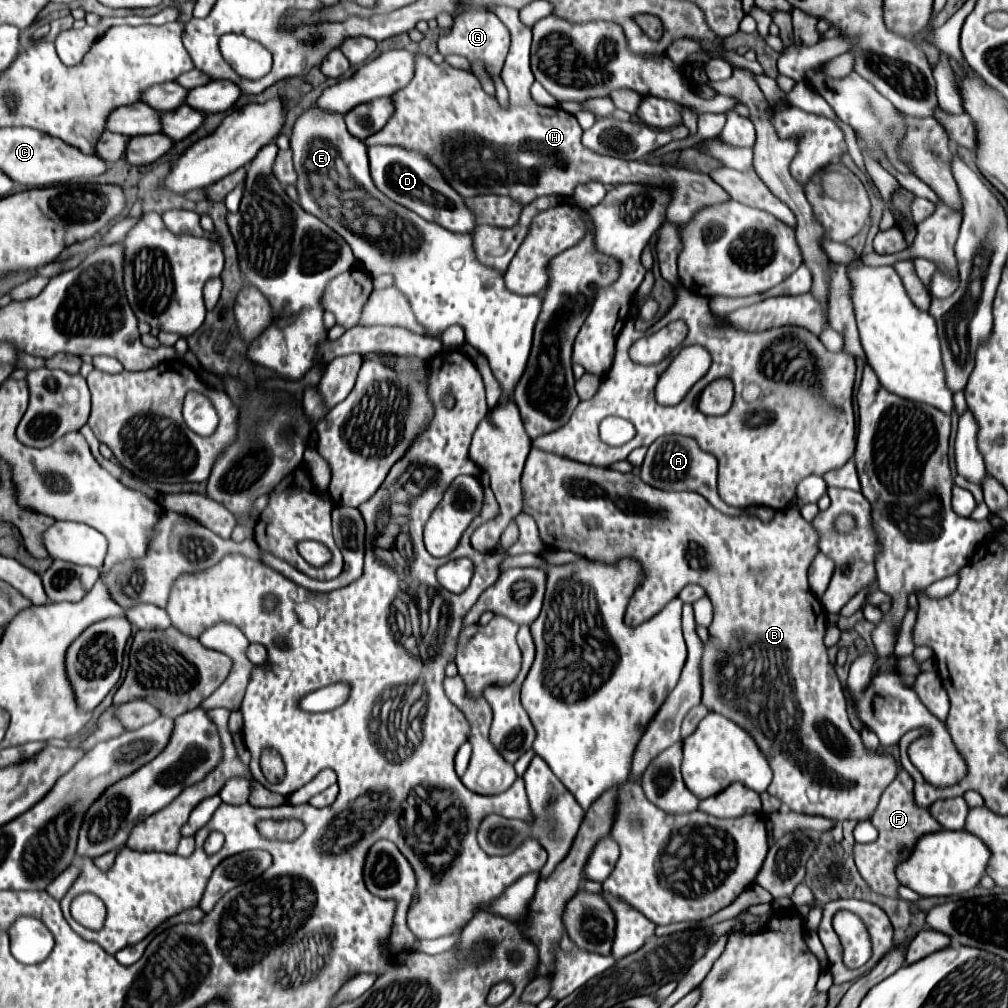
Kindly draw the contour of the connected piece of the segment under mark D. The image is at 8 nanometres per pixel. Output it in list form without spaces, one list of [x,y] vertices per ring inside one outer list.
[[[372,146],[368,148],[370,174],[376,188],[392,202],[420,214],[420,218],[428,222],[436,222],[452,232],[472,232],[474,230],[474,214],[464,204],[462,196],[456,194],[448,182],[442,178],[438,168],[434,168],[428,158],[416,152],[408,152],[398,146]]]

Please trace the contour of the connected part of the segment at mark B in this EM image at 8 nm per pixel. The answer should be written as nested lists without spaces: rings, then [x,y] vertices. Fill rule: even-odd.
[[[532,448],[530,454],[528,454],[528,460],[526,460],[526,466],[524,466],[524,472],[522,472],[522,494],[524,494],[524,510],[522,512],[536,520],[538,530],[540,530],[540,540],[544,542],[546,548],[570,550],[574,554],[582,554],[586,558],[596,558],[596,560],[608,562],[608,564],[616,562],[616,560],[620,560],[624,556],[632,556],[632,558],[642,562],[644,570],[648,570],[646,572],[648,578],[636,590],[636,594],[632,596],[632,600],[628,604],[628,610],[626,610],[626,624],[628,626],[638,626],[644,620],[652,618],[672,598],[678,597],[678,592],[686,584],[694,584],[696,582],[698,586],[702,586],[706,596],[710,598],[710,602],[714,606],[714,620],[712,620],[712,626],[708,628],[710,636],[708,636],[708,642],[704,642],[704,654],[702,654],[702,662],[700,662],[700,670],[702,670],[702,704],[708,706],[710,712],[716,712],[716,714],[722,714],[726,718],[732,718],[740,728],[744,728],[756,740],[758,748],[762,750],[762,754],[766,756],[766,760],[768,760],[768,764],[770,764],[770,768],[774,772],[774,778],[772,778],[772,784],[768,786],[768,792],[772,796],[776,796],[780,802],[788,804],[794,812],[818,814],[818,816],[826,816],[830,820],[840,820],[840,822],[842,820],[862,822],[862,820],[870,820],[872,818],[882,792],[896,778],[898,770],[896,770],[896,762],[894,762],[892,754],[880,754],[880,752],[868,750],[862,744],[860,732],[856,732],[852,728],[850,720],[848,720],[846,698],[844,698],[842,686],[840,686],[840,682],[836,678],[836,672],[834,672],[832,664],[828,662],[828,654],[826,654],[826,646],[824,646],[826,610],[824,610],[824,606],[820,606],[820,600],[810,592],[808,580],[806,580],[808,566],[814,560],[814,556],[820,552],[820,548],[818,548],[820,536],[816,534],[816,528],[800,516],[796,506],[790,506],[786,510],[776,512],[772,522],[760,522],[758,518],[752,518],[752,516],[726,516],[726,514],[718,512],[704,496],[700,496],[696,492],[666,492],[666,490],[658,490],[658,488],[652,488],[646,482],[642,482],[636,474],[620,474],[620,472],[610,470],[610,468],[596,468],[596,466],[580,464],[580,462],[574,462],[574,460],[568,460],[568,458],[562,458],[562,456],[556,456],[556,454],[542,452],[538,448]],[[736,648],[738,648],[738,654],[740,654],[738,660],[750,660],[750,662],[740,666],[736,670],[736,674],[732,676],[732,680],[730,680],[730,660],[734,660],[732,654],[736,652]],[[812,790],[816,792],[816,800],[810,798]]]

